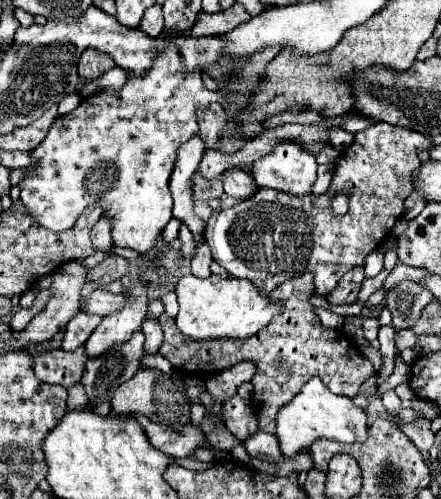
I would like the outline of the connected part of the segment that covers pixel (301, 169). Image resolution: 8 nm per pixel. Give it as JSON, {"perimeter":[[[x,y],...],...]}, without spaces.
{"perimeter":[[[282,141],[272,153],[252,163],[252,177],[260,187],[306,195],[316,181],[316,167],[316,157],[310,151],[294,141]]]}

